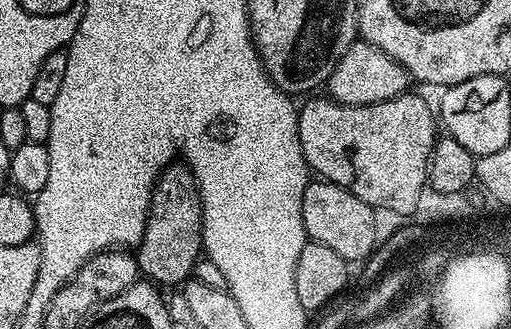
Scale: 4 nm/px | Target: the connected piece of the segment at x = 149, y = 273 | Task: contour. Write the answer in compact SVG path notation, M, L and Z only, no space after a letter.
M171 163L159 172L150 192L144 235L136 246L141 276L159 286L181 286L193 274L202 252L202 196L198 180L190 172L189 165Z

